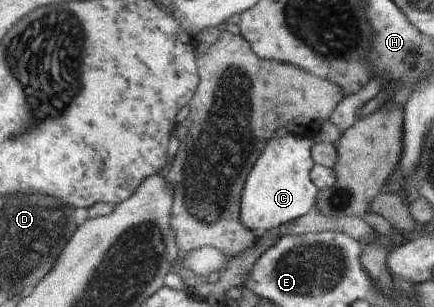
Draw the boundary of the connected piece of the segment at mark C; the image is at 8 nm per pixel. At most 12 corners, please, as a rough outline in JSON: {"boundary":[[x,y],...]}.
{"boundary":[[309,138],[266,142],[241,192],[256,239],[315,207]]}

